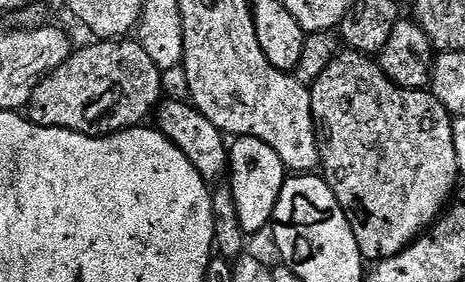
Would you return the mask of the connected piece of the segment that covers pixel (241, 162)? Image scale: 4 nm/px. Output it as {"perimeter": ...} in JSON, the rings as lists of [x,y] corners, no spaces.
{"perimeter":[[[238,137],[233,140],[229,144],[228,147],[228,185],[232,189],[232,193],[236,197],[236,209],[240,212],[240,225],[243,229],[246,230],[247,236],[254,237],[254,234],[257,231],[262,231],[265,229],[266,226],[270,223],[270,218],[275,218],[276,212],[279,210],[280,207],[280,200],[282,197],[282,187],[286,183],[288,178],[288,172],[286,166],[283,163],[278,162],[278,158],[276,157],[276,149],[272,149],[271,147],[264,147],[262,142],[258,139],[251,139],[249,137]]]}

